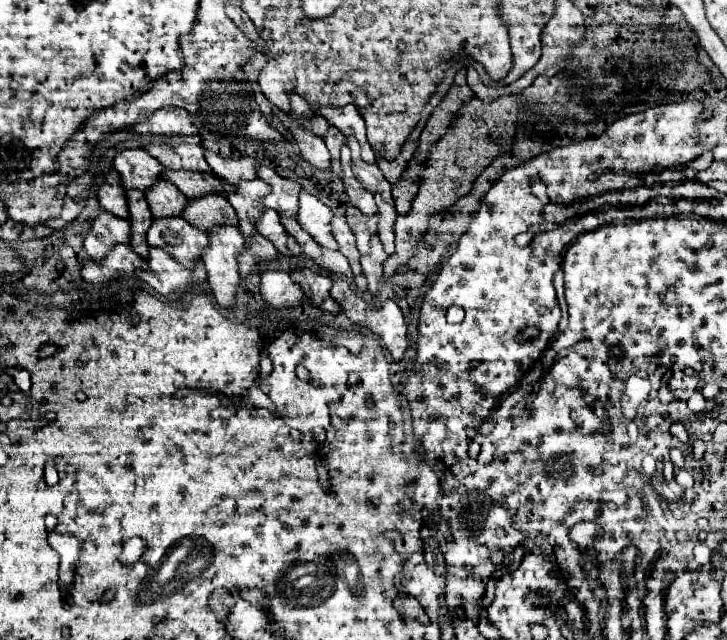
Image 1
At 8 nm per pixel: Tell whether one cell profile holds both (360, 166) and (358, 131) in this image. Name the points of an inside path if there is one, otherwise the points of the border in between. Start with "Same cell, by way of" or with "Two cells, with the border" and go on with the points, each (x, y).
Two cells, with the border (346, 137), (354, 136), (354, 139), (358, 140), (358, 143), (360, 144), (360, 149), (362, 150), (363, 160), (366, 160), (370, 163), (376, 163)

